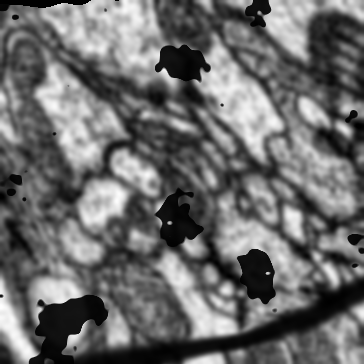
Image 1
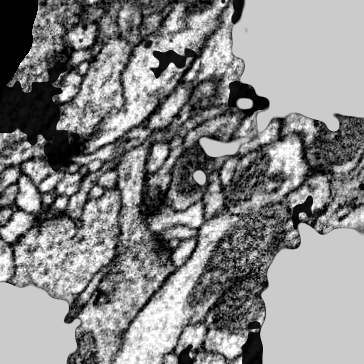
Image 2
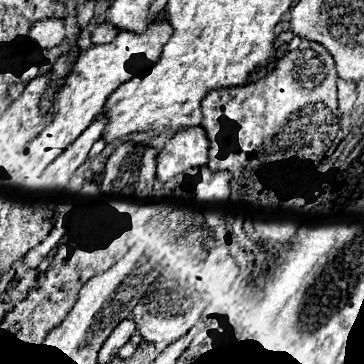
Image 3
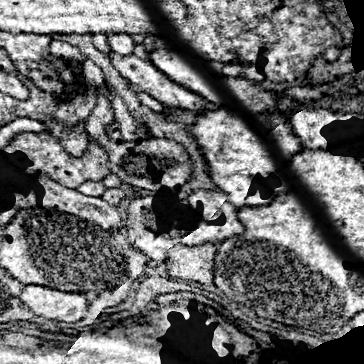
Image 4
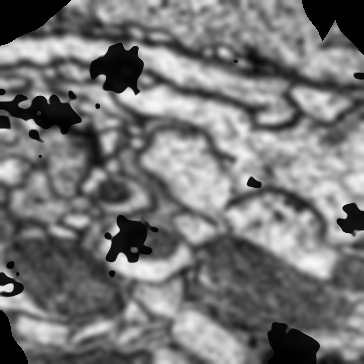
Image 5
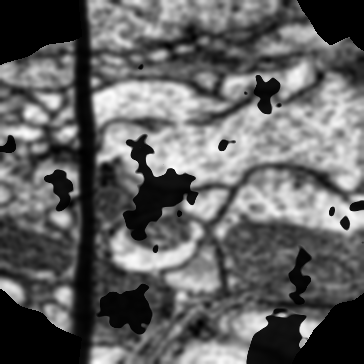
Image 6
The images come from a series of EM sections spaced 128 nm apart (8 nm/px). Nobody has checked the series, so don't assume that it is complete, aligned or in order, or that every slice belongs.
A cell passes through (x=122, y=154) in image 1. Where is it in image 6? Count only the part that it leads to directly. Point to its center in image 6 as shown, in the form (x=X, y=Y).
(x=205, y=205)

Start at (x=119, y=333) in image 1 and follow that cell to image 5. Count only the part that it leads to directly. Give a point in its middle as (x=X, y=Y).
(x=51, y=335)

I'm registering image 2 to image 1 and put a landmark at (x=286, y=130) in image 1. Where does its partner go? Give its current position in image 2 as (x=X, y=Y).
(x=111, y=75)

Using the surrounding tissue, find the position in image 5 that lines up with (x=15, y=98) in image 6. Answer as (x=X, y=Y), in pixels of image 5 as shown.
(x=45, y=43)

